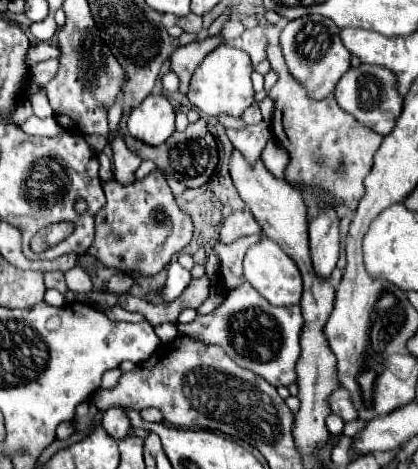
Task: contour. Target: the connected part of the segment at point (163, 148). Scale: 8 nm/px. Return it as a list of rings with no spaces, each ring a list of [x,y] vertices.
[[[204,119],[188,125],[186,131],[182,131],[182,133],[174,131],[172,137],[168,137],[166,143],[156,145],[156,147],[146,145],[146,143],[134,139],[132,135],[124,135],[124,141],[126,141],[126,147],[132,149],[132,153],[136,153],[140,159],[154,161],[156,167],[166,177],[172,177],[172,179],[180,181],[182,185],[186,185],[190,189],[208,183],[210,177],[212,177],[212,173],[216,171],[216,165],[218,165],[218,143],[216,143],[214,135],[208,131],[208,125],[206,125]]]

